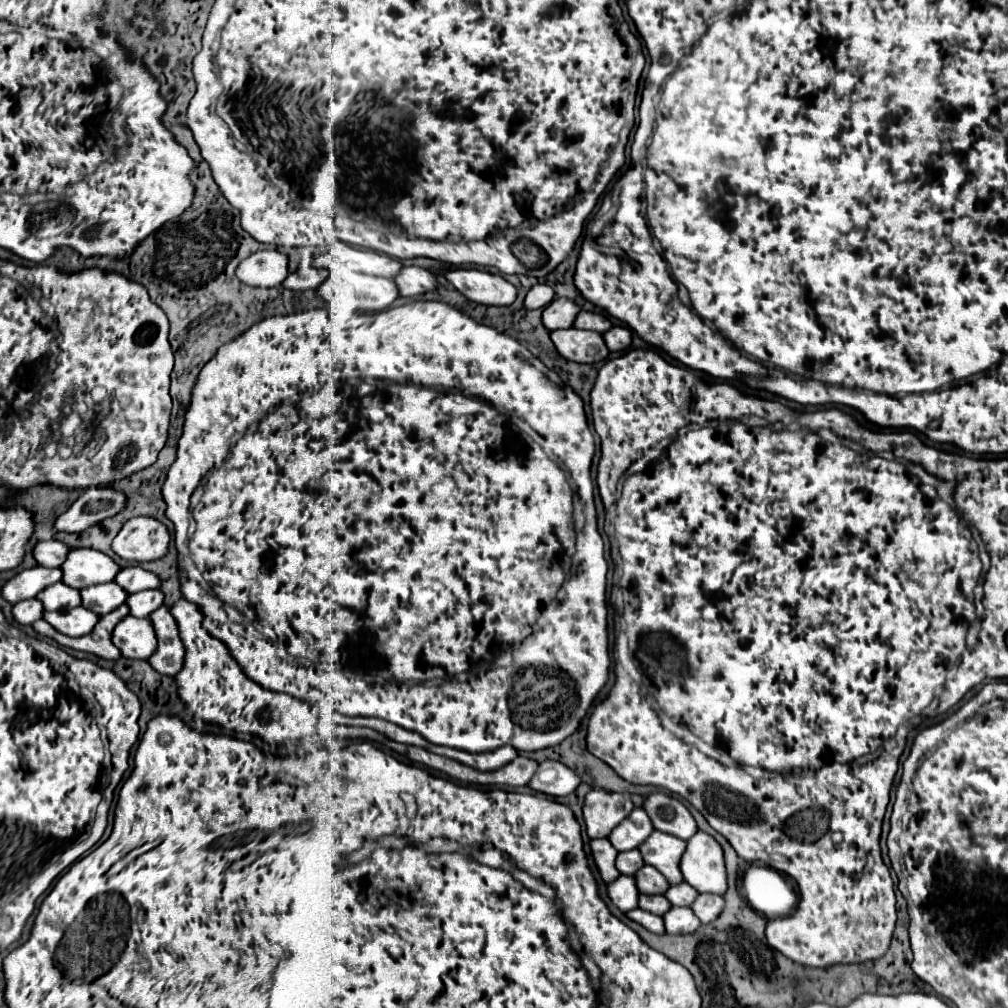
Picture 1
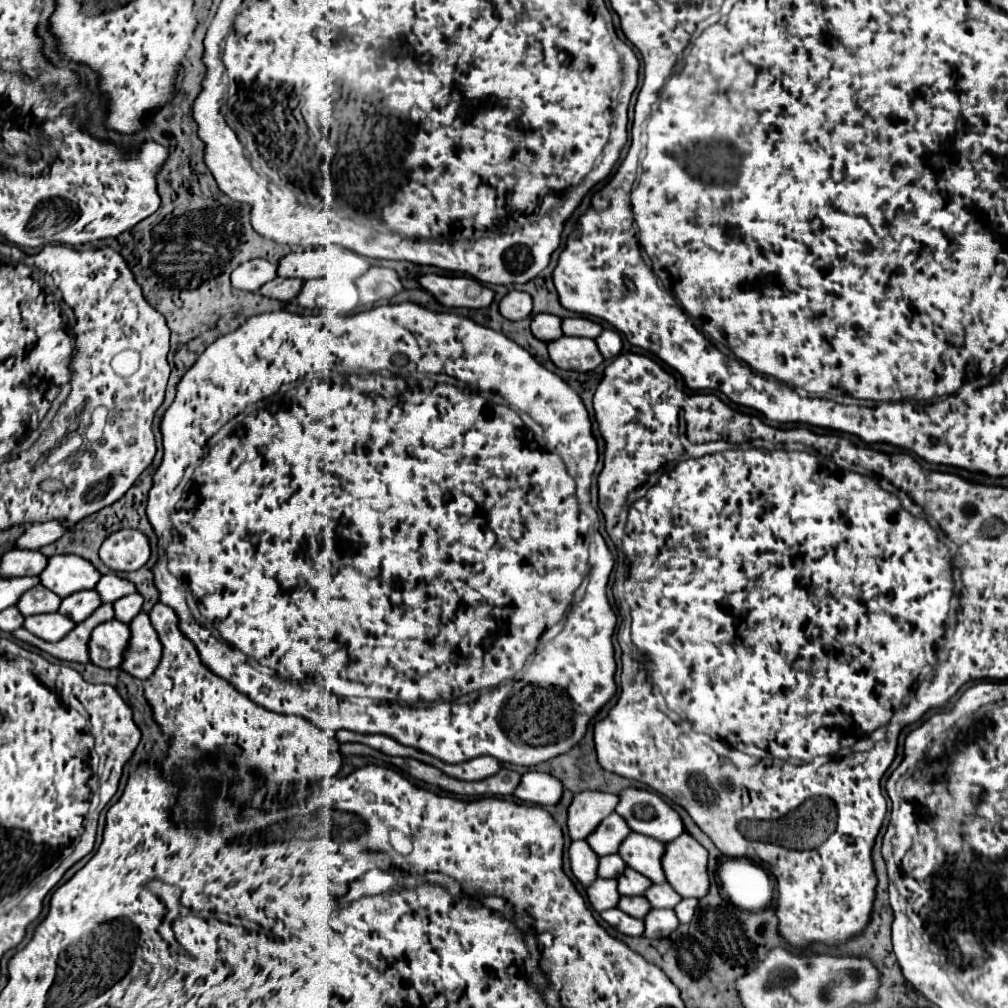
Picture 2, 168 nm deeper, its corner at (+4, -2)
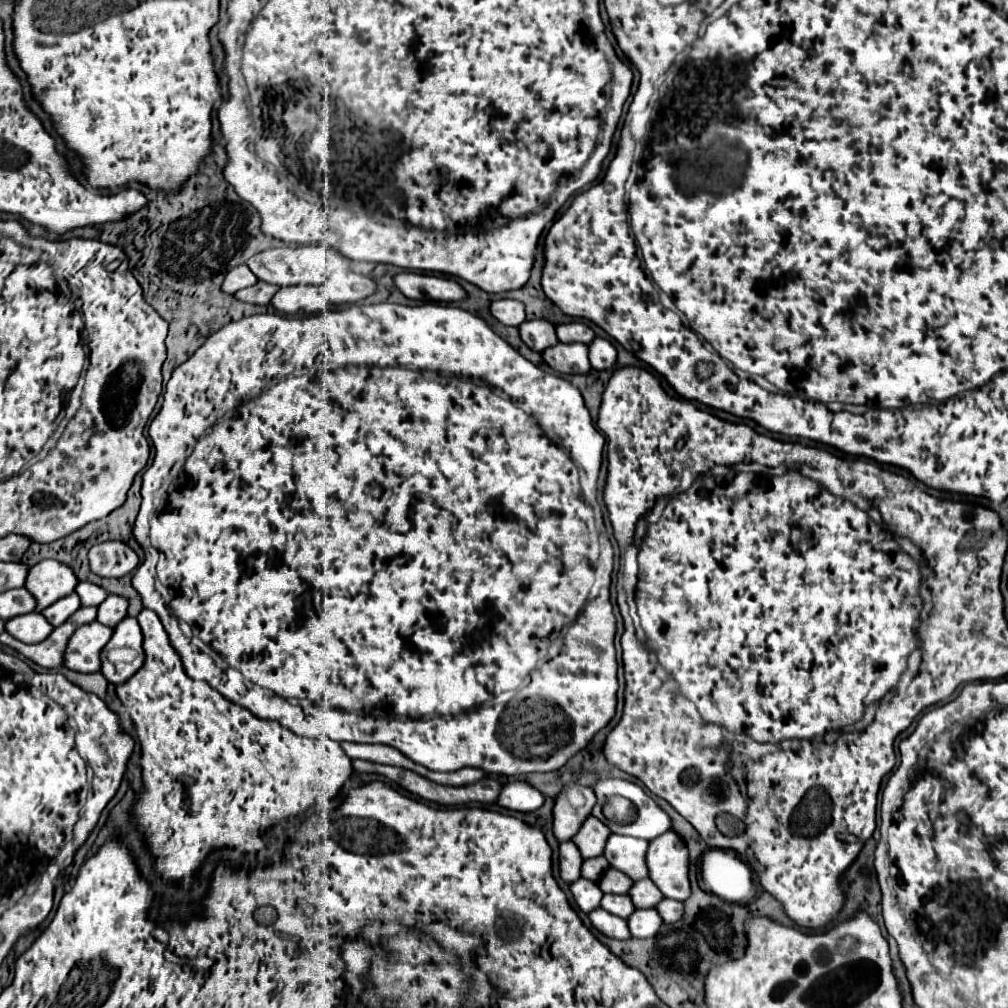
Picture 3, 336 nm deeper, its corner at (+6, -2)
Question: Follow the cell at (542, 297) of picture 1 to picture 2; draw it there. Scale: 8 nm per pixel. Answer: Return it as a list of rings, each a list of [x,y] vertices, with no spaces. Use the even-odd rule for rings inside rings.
[[[510,291],[500,301],[500,313],[510,321],[526,319],[530,315],[530,311],[532,311],[532,297],[524,291]]]

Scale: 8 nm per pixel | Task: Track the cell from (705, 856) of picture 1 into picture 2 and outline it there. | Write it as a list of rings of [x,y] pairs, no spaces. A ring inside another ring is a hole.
[[[682,833],[674,841],[666,843],[662,855],[662,869],[666,881],[680,897],[702,899],[706,895],[710,881],[706,873],[708,851],[688,833]]]

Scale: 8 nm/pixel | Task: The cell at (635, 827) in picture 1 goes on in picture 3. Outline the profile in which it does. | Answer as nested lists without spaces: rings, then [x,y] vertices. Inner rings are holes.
[[[588,817],[576,833],[574,843],[584,855],[584,859],[590,859],[604,853],[604,839],[608,839],[608,835],[612,835],[612,831],[608,831],[608,827],[600,819]]]

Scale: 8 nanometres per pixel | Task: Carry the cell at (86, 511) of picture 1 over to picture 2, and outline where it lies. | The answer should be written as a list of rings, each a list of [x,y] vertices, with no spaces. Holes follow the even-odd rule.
[[[36,523],[26,527],[26,531],[18,537],[16,541],[16,549],[40,549],[44,545],[54,543],[56,539],[60,539],[66,533],[66,527],[62,527],[60,523]]]

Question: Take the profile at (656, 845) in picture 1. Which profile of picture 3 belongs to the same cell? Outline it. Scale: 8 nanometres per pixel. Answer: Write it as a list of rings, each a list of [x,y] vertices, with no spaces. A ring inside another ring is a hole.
[[[610,835],[606,841],[604,857],[608,863],[626,873],[632,881],[640,881],[648,877],[648,867],[644,863],[644,855],[648,851],[648,841],[624,835]]]

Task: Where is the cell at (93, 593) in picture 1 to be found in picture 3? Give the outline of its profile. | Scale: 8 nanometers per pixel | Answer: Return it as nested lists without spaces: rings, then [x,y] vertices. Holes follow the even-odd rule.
[[[72,593],[72,595],[68,595],[68,597],[56,601],[54,605],[46,607],[46,609],[42,611],[42,615],[44,615],[54,627],[58,627],[58,625],[62,625],[64,621],[68,621],[68,619],[74,615],[74,611],[78,611],[78,607],[80,607],[80,597],[78,597],[76,593]]]

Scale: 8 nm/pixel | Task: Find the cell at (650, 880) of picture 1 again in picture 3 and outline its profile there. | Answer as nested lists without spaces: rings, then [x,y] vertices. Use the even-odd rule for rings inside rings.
[[[608,869],[598,885],[604,893],[628,893],[628,887],[632,887],[632,879],[628,879],[628,875],[624,875],[622,871]]]

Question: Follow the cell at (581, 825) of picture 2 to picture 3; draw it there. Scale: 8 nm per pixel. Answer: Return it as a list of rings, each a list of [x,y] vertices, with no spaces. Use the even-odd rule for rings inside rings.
[[[568,783],[556,797],[554,805],[554,835],[558,841],[570,841],[582,827],[584,819],[592,815],[596,795],[590,787]]]

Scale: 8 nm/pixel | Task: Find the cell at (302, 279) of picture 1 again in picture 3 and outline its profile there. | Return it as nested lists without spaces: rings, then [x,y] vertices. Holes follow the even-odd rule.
[[[256,283],[254,287],[240,289],[236,293],[236,299],[246,301],[246,303],[256,303],[256,305],[268,305],[272,301],[272,297],[276,295],[276,291],[280,291],[280,287],[276,287],[272,283]]]

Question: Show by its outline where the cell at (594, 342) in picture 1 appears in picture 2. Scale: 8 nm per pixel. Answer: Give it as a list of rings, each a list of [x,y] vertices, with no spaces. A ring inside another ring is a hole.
[[[560,337],[548,345],[548,353],[558,369],[578,373],[588,373],[604,361],[596,343],[586,337]]]

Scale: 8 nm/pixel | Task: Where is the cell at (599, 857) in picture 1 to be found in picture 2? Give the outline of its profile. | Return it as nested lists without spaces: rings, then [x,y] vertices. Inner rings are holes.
[[[572,841],[570,849],[568,849],[568,855],[570,855],[570,867],[572,867],[574,877],[584,887],[588,887],[598,877],[596,875],[598,857],[590,851],[588,843],[584,843],[584,841]]]

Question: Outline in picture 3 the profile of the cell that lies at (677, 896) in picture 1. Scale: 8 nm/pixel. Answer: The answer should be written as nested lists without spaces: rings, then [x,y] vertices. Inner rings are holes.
[[[642,879],[636,881],[628,893],[632,897],[632,903],[636,909],[650,909],[656,907],[656,903],[660,903],[660,899],[664,899],[662,891],[650,881],[650,879]]]

